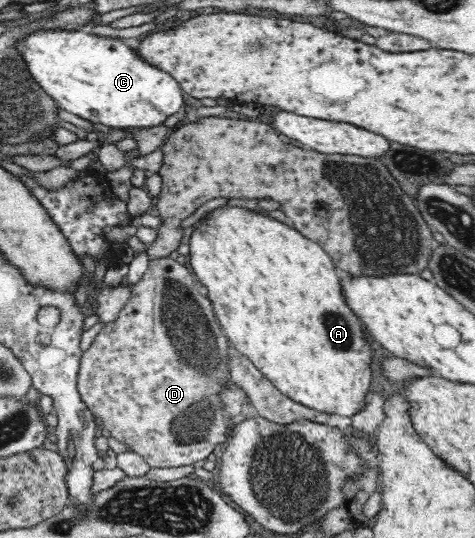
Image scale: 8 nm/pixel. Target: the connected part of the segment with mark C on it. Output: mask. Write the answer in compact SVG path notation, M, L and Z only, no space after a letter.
M48 29L34 31L25 36L17 49L22 53L30 76L42 89L57 101L59 108L67 110L92 123L104 124L121 130L152 128L164 125L169 116L176 114L185 105L180 84L166 71L140 59L132 47L119 39L94 35L86 30L62 31Z

